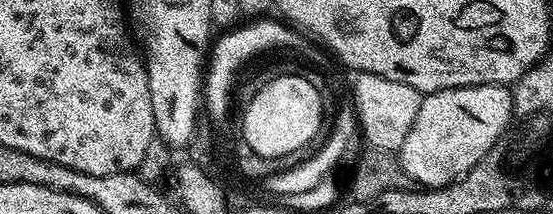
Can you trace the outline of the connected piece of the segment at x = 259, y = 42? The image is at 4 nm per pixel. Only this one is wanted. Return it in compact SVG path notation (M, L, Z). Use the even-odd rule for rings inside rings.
M271 18L266 19L256 19L250 21L249 23L240 25L239 27L224 31L223 36L219 37L219 35L214 39L212 46L209 50L209 57L207 61L207 67L204 75L204 89L203 89L203 108L204 111L208 112L208 117L211 120L215 121L223 121L228 119L229 113L229 98L233 96L233 89L235 83L233 84L233 80L239 70L239 68L249 59L259 55L261 52L267 52L269 50L275 50L277 48L287 48L287 50L292 51L300 51L301 47L297 45L297 40L305 40L304 35L294 27L287 25L286 23L282 23L279 30L271 30Z

